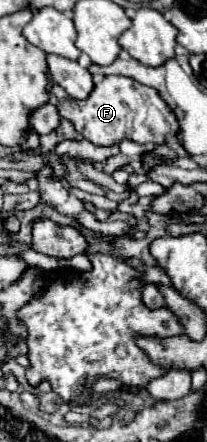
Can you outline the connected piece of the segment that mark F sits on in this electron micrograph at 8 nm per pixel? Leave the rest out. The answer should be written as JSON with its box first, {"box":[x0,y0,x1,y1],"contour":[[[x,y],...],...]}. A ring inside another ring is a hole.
{"box":[59,76,177,146],"contour":[[[105,76],[95,84],[87,100],[67,98],[59,106],[61,118],[73,122],[75,130],[97,146],[111,146],[125,138],[139,144],[163,144],[167,134],[177,134],[177,118],[155,90],[125,76]]]}

